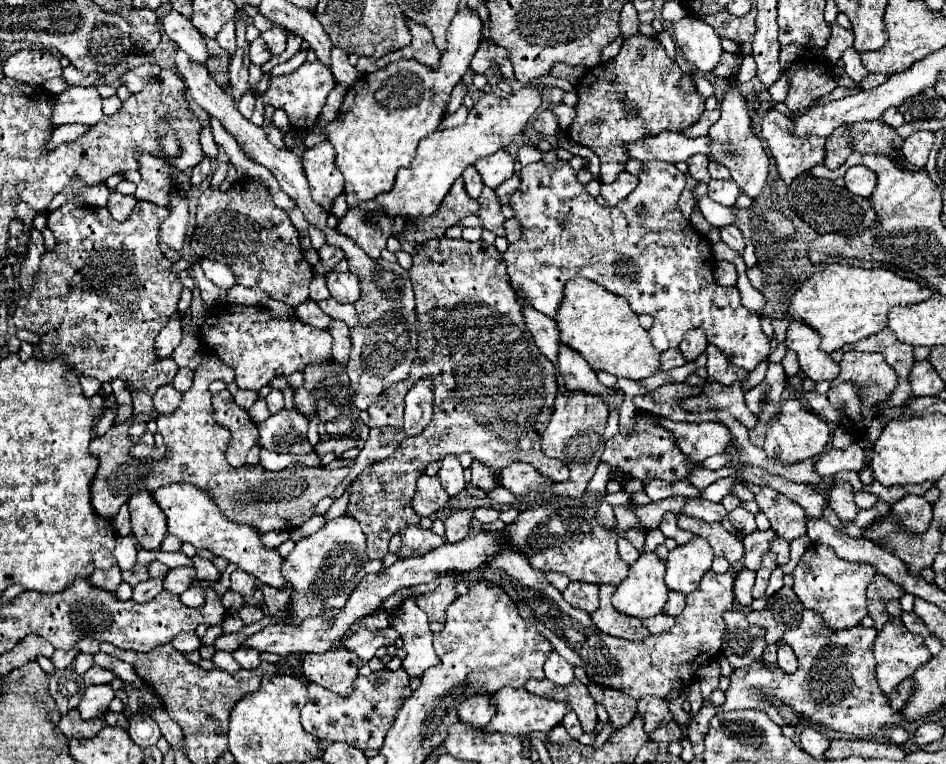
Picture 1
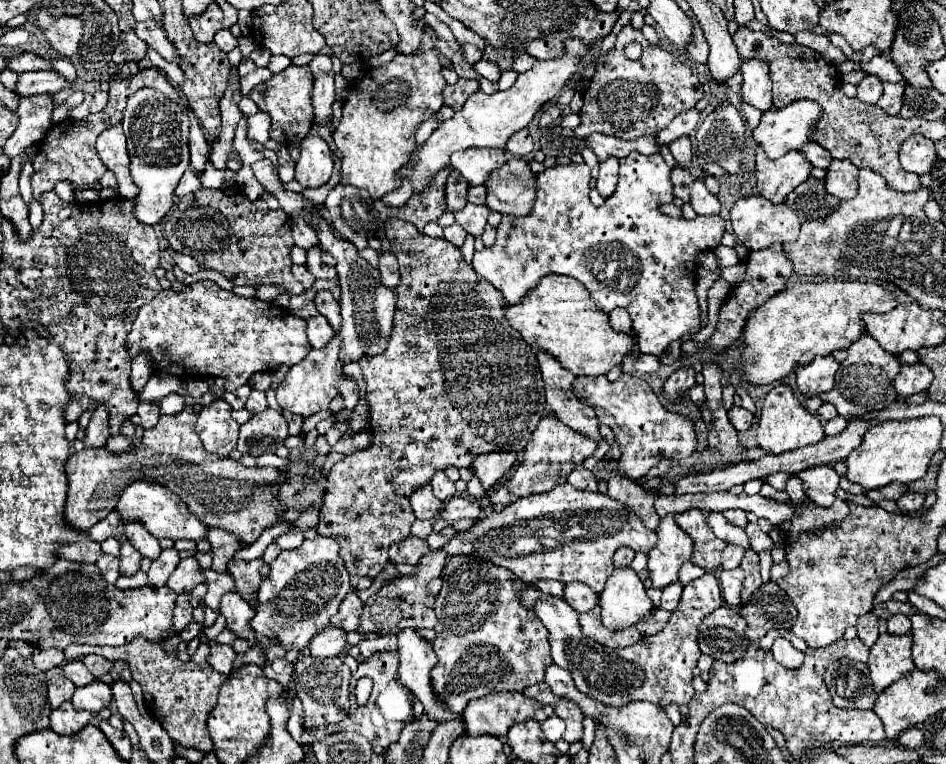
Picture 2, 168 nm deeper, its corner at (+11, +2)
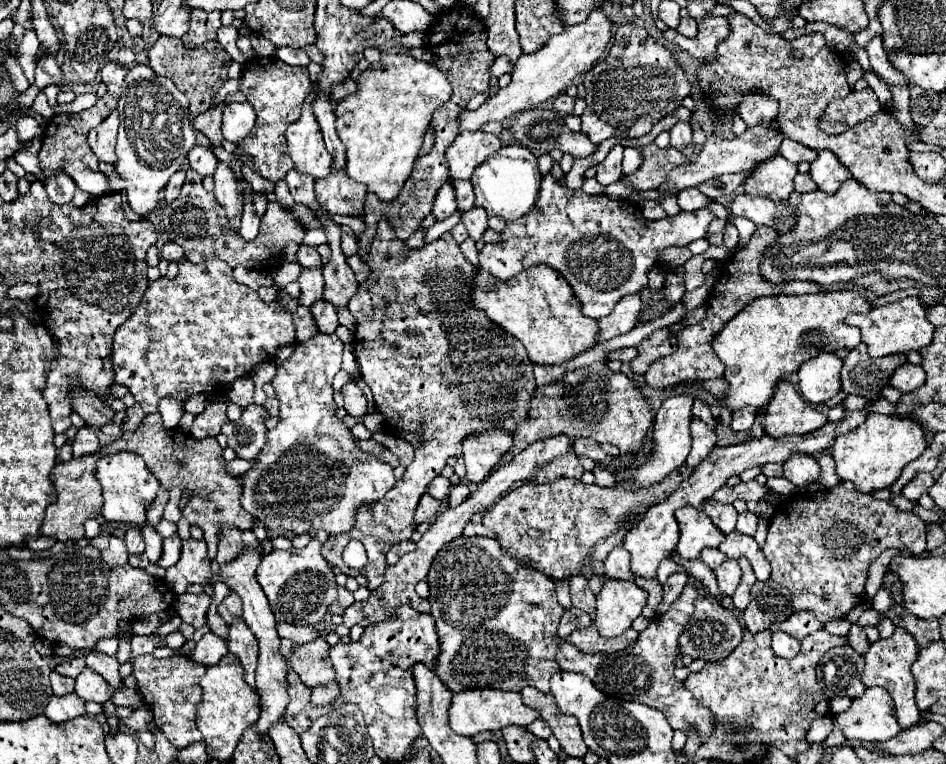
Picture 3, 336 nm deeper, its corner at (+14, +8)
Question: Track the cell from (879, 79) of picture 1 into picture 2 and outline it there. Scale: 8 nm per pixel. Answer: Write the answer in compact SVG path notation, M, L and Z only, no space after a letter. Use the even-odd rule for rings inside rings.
M867 74L865 80L857 86L857 98L865 104L877 104L879 98L883 96L883 86L881 80L873 74Z

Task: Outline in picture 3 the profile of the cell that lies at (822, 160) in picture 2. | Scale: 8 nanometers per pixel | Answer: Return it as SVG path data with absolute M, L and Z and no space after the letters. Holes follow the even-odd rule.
M786 138L786 140L782 142L780 154L782 154L786 160L790 160L790 162L802 162L802 160L812 162L812 160L816 160L816 156L818 156L816 150L806 148L804 144L794 142L794 140L790 140L790 138Z

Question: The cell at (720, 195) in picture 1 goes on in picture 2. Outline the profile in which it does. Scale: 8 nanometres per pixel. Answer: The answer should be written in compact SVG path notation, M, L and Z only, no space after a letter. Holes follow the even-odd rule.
M697 180L693 186L691 186L691 198L689 198L689 204L691 208L698 215L717 215L720 213L721 204L717 200L717 196L709 194L709 190L705 188L703 180Z

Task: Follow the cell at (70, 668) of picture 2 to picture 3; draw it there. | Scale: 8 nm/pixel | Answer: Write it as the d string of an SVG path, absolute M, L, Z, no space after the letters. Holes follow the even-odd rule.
M72 658L72 660L64 660L64 662L60 662L60 664L56 666L56 672L60 672L62 676L76 678L84 668L86 668L84 658Z

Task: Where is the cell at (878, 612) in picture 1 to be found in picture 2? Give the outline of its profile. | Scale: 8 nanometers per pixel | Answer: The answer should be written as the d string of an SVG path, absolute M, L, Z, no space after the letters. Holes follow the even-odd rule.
M869 612L869 614L865 614L863 618L859 618L859 622L857 622L857 636L861 638L861 642L865 644L865 646L873 646L875 644L875 640L879 638L879 632L877 632L877 620L879 618L875 618L875 614L873 612Z

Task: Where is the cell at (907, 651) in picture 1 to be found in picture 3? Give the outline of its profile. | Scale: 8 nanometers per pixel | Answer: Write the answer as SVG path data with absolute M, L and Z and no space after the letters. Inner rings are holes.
M896 628L896 632L890 638L874 642L870 650L864 654L866 666L862 672L862 682L866 686L882 686L892 694L894 704L896 704L896 716L902 728L910 728L918 724L920 720L920 708L916 706L916 700L914 700L914 676L910 672L916 652L918 652L916 640L904 628Z

